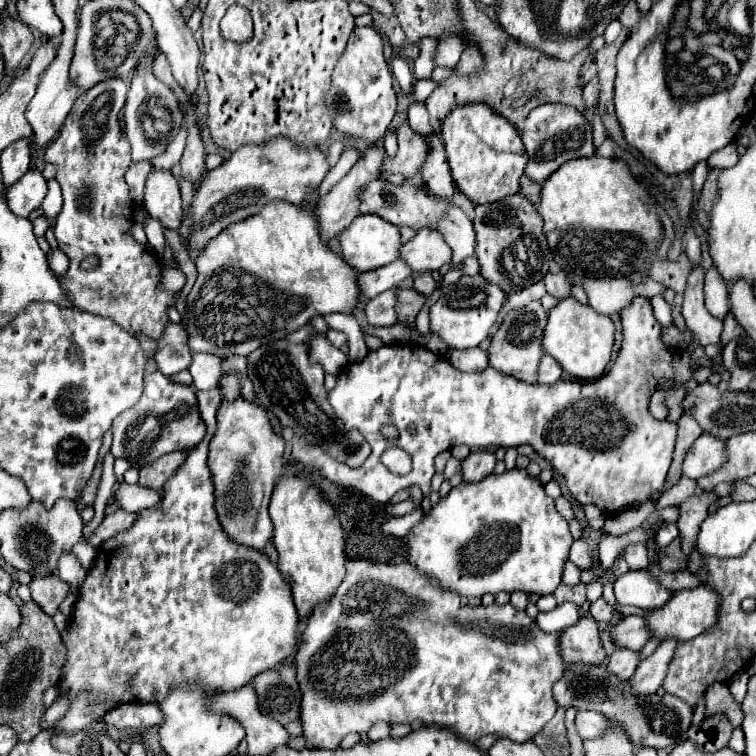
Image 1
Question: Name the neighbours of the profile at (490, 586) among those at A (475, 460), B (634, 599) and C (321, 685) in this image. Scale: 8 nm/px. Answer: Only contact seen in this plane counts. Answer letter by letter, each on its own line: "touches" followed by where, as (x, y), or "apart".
A: touches (477, 480)
B: apart
C: touches (432, 578)

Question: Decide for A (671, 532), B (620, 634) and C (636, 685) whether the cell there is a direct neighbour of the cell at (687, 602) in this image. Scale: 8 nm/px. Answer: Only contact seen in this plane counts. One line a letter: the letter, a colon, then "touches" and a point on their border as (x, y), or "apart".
A: apart
B: touches (648, 627)
C: touches (669, 639)

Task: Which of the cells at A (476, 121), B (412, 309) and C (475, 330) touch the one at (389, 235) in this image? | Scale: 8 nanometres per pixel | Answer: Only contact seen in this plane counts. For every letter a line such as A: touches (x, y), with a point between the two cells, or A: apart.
A: apart
B: apart
C: apart

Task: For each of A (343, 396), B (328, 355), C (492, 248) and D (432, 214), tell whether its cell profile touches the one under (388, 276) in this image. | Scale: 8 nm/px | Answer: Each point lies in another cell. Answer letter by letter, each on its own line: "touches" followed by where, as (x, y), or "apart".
A: apart
B: apart
C: apart
D: apart

